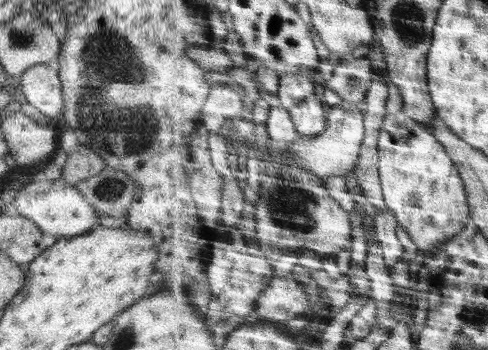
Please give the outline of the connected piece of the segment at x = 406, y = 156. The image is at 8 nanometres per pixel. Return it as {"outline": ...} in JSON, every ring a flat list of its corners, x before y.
{"outline":[[389,113,381,131,379,148,385,200,398,223,412,237,421,253,435,249,439,243,448,245,448,242,466,229,472,213,470,213,469,195,465,180,445,144,431,130,415,121,414,118,404,115,404,113]]}

